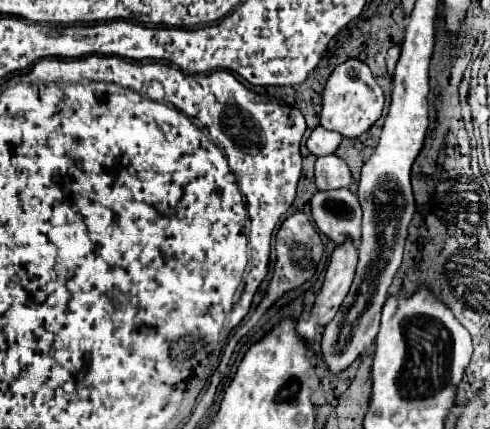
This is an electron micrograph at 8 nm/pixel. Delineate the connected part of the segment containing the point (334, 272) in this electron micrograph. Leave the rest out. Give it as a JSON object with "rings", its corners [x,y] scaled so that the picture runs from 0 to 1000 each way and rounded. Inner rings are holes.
{"rings":[[[706,559],[702,569],[686,573],[673,620],[665,629],[665,648],[661,648],[661,667],[653,676],[653,685],[645,690],[637,732],[649,737],[649,755],[665,760],[669,751],[678,751],[678,741],[686,737],[698,699],[706,695],[718,648],[722,648],[722,629],[727,629],[727,573],[718,559]]]}

